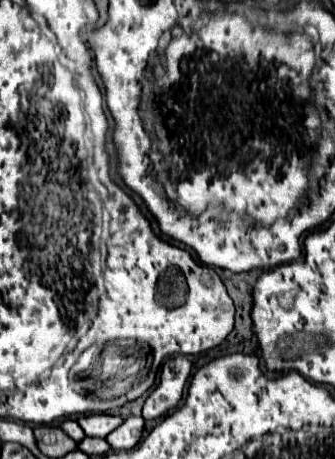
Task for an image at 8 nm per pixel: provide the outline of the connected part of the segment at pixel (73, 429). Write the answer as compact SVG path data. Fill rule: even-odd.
M67 419L67 421L63 421L61 423L61 429L73 439L73 441L77 441L77 439L83 439L85 435L83 435L83 429L77 425L77 421L71 421L71 419Z

